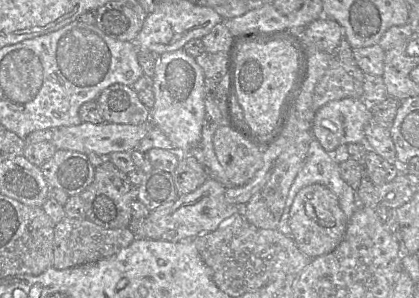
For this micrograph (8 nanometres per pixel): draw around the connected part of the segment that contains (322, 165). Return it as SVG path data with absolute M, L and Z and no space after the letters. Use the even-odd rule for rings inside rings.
M313 139L309 144L306 159L286 198L284 210L277 227L282 234L291 236L291 229L288 224L291 205L299 190L311 184L321 184L332 191L348 220L359 206L356 191L340 175L339 163L333 160L318 140Z

